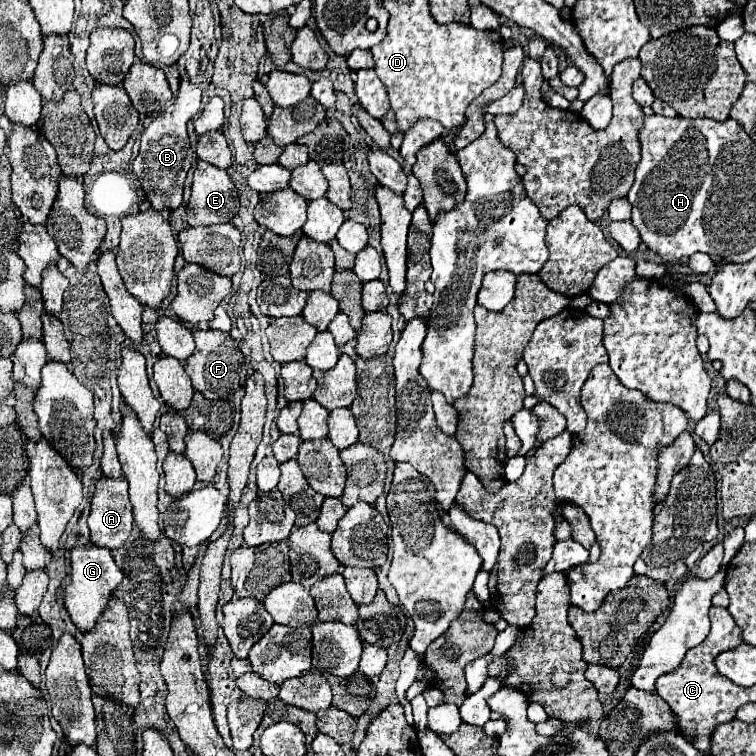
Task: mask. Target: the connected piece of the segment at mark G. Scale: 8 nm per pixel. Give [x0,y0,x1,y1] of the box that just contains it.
[64,543,124,631]

